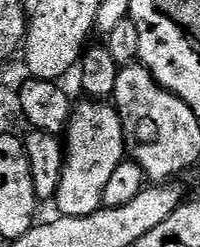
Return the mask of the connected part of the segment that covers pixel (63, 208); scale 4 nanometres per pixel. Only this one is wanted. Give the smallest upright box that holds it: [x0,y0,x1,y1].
[54,101,126,217]

